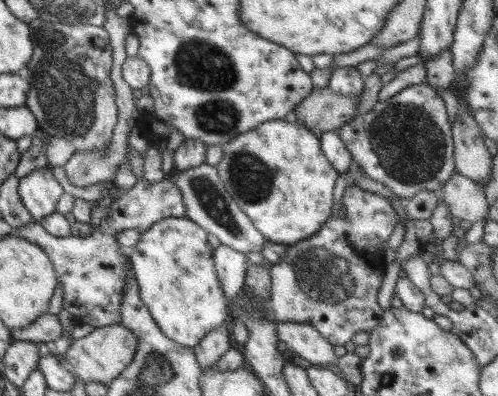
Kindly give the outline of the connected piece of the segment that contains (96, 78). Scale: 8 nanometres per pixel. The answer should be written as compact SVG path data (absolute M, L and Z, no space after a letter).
M36 19L30 26L35 51L20 75L29 81L30 89L25 105L34 114L39 128L50 136L67 139L75 147L75 151L106 147L111 142L118 115L115 87L111 78L113 55L109 33L96 25L68 25L68 22L40 19Z

